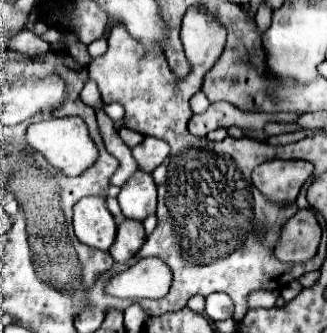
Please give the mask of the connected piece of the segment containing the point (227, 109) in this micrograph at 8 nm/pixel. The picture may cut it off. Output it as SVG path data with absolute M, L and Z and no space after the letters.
M212 103L204 113L192 115L188 121L188 131L198 137L206 137L206 133L218 129L218 127L232 127L238 125L242 129L262 129L268 121L280 121L290 123L298 115L290 113L244 113L236 109L230 103Z

